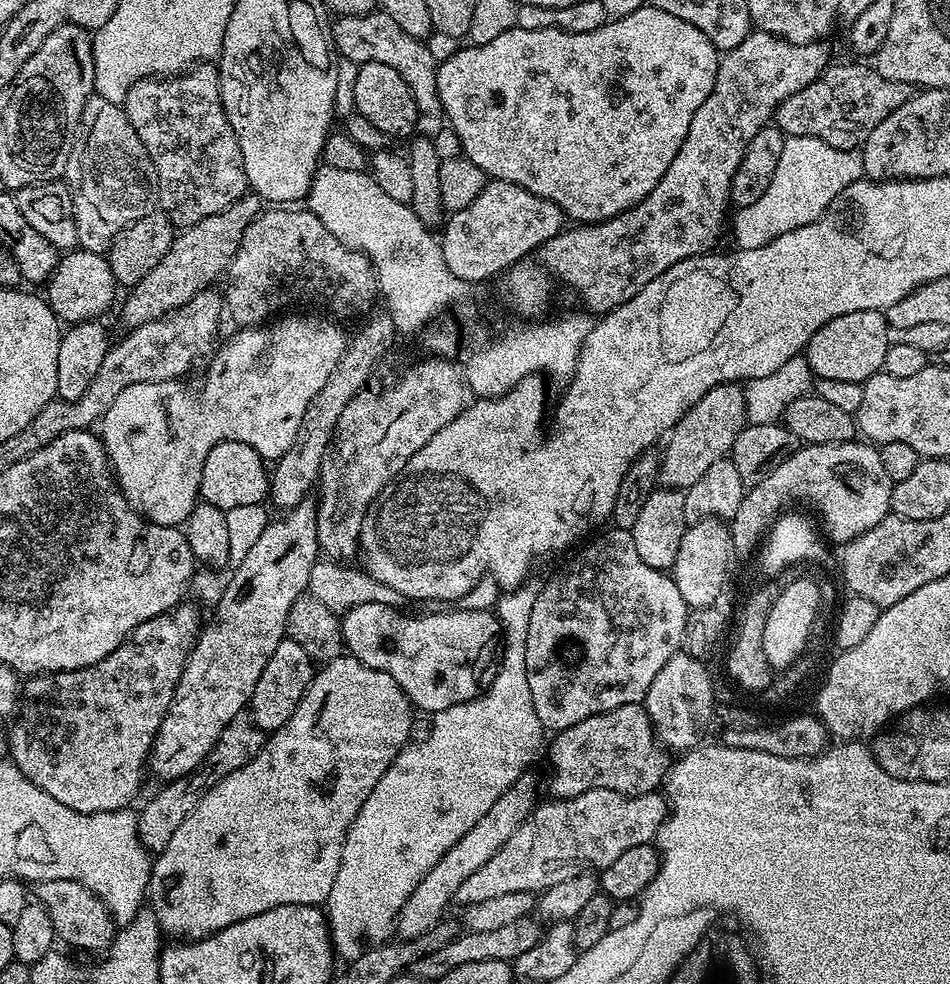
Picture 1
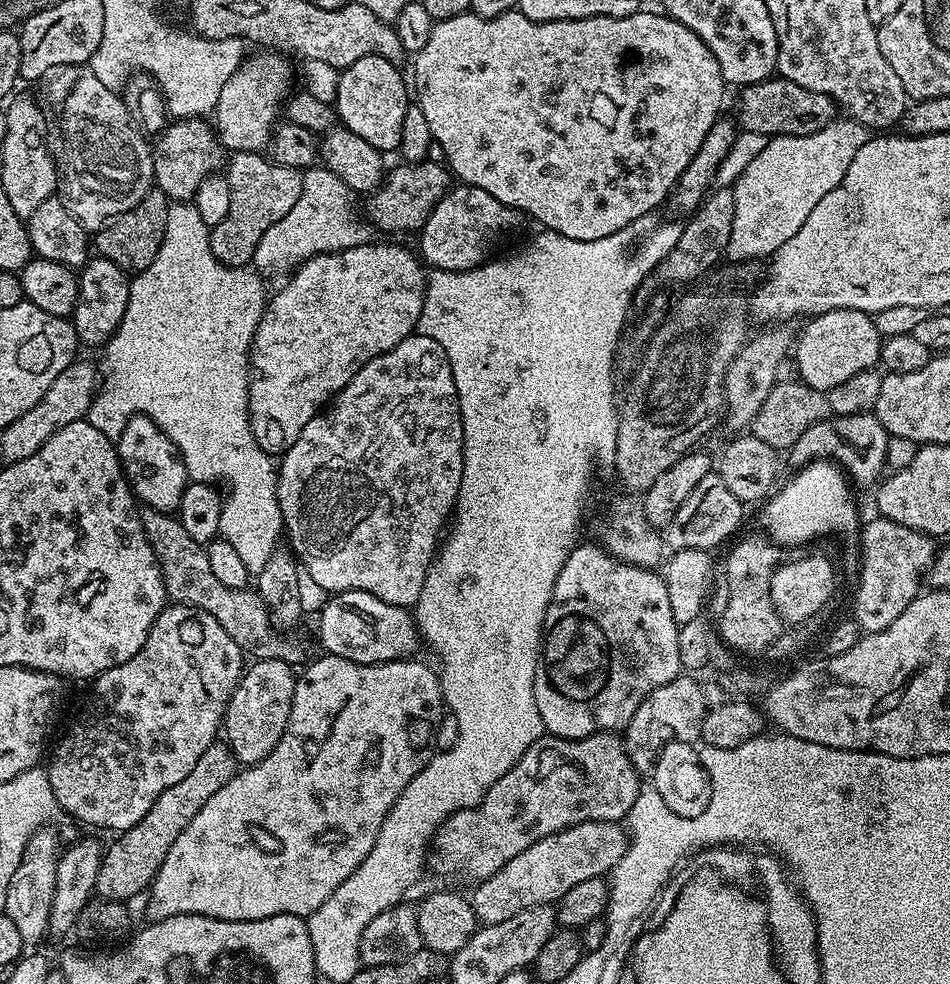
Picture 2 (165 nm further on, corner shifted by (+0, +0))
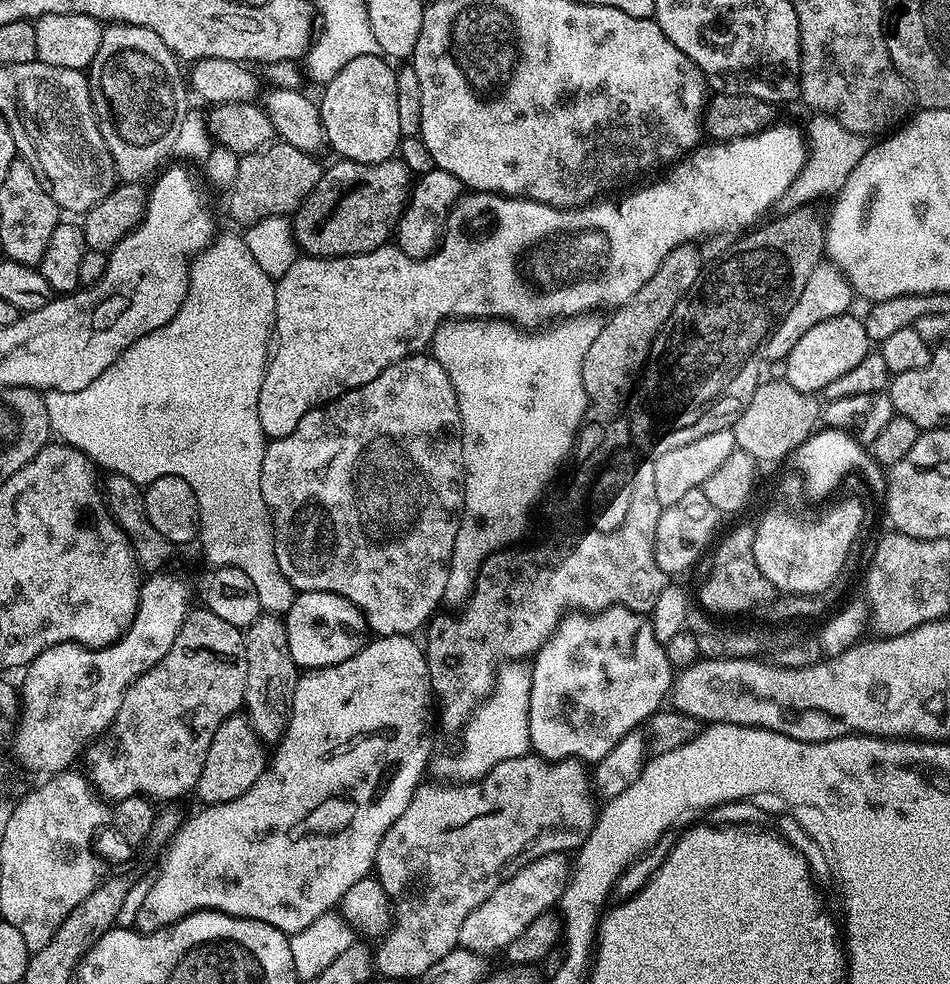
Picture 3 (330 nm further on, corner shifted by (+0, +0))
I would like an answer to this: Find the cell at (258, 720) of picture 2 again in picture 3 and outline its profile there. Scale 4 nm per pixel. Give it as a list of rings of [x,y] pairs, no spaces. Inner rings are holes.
[[[237,714],[226,718],[226,722],[222,722],[222,726],[214,730],[210,750],[206,750],[206,762],[202,766],[202,774],[194,789],[195,795],[200,795],[204,799],[203,803],[209,805],[230,802],[246,794],[246,790],[250,790],[250,786],[254,786],[254,782],[258,782],[258,778],[264,773],[266,767],[264,751],[266,745],[252,727],[247,715]]]

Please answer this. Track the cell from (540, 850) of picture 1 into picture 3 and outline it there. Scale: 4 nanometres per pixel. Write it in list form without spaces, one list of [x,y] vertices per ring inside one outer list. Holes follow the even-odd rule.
[[[555,852],[528,861],[526,866],[522,866],[522,870],[518,870],[508,880],[503,880],[498,890],[494,890],[494,894],[490,894],[490,898],[482,902],[482,906],[470,910],[466,922],[462,922],[462,930],[458,930],[459,947],[481,954],[489,954],[488,952],[498,948],[504,950],[534,918],[559,905],[568,885],[569,875],[570,860],[565,853]]]

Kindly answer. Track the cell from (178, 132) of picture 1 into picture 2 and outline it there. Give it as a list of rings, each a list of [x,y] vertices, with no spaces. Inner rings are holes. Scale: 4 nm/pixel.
[[[180,118],[169,123],[164,131],[159,133],[157,144],[154,144],[154,184],[161,192],[168,195],[169,201],[188,202],[195,197],[196,193],[205,187],[204,179],[211,172],[216,172],[225,167],[226,149],[220,142],[219,135],[211,123],[207,124],[204,118]]]

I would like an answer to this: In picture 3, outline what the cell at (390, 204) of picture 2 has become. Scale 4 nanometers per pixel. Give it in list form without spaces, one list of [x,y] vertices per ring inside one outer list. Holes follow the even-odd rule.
[[[343,158],[335,161],[320,173],[318,186],[310,190],[308,197],[300,203],[291,221],[292,232],[296,235],[297,245],[309,256],[357,256],[373,252],[375,248],[385,247],[393,239],[395,230],[400,225],[400,215],[412,195],[414,173],[398,158],[363,164]]]

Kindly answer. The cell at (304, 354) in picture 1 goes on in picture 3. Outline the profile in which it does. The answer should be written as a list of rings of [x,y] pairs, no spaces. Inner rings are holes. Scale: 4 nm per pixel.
[[[777,122],[772,125],[772,127],[767,128],[766,130],[762,130],[758,133],[757,136],[743,136],[742,138],[738,138],[737,140],[730,140],[727,142],[712,142],[709,143],[709,148],[704,148],[705,146],[697,147],[695,150],[688,153],[687,156],[683,157],[667,173],[668,180],[660,180],[657,184],[648,184],[645,188],[637,187],[635,190],[629,191],[627,193],[628,196],[625,200],[620,200],[617,202],[616,205],[612,204],[604,204],[608,202],[593,202],[583,208],[573,208],[573,209],[566,209],[566,208],[552,208],[549,204],[539,204],[538,202],[534,202],[533,200],[521,200],[514,196],[498,196],[494,192],[472,192],[471,194],[465,195],[463,198],[456,201],[455,206],[453,206],[452,211],[448,214],[448,223],[444,226],[444,235],[441,239],[439,249],[432,253],[432,255],[428,256],[424,260],[411,260],[410,257],[402,251],[401,248],[395,246],[385,246],[382,248],[375,248],[373,252],[367,252],[366,254],[358,254],[357,256],[309,256],[307,254],[301,255],[297,260],[292,263],[286,270],[286,274],[284,276],[279,277],[276,280],[276,322],[274,325],[274,347],[271,349],[270,355],[268,357],[268,366],[264,370],[264,377],[262,378],[262,390],[258,394],[258,422],[262,422],[262,430],[264,431],[265,437],[268,440],[277,440],[278,438],[282,438],[286,434],[294,434],[294,426],[298,426],[298,422],[302,422],[302,418],[306,415],[306,413],[311,410],[311,408],[315,408],[321,404],[328,404],[332,400],[337,400],[338,397],[341,396],[344,392],[349,392],[350,390],[354,390],[358,386],[362,386],[366,382],[371,382],[372,379],[378,378],[378,374],[382,374],[382,370],[386,370],[386,366],[390,366],[394,362],[398,362],[402,359],[403,356],[409,355],[409,353],[413,352],[416,354],[423,353],[425,349],[429,347],[432,343],[432,335],[436,333],[436,327],[440,325],[440,323],[445,318],[478,318],[478,317],[486,317],[486,318],[509,318],[518,322],[524,322],[520,320],[526,320],[528,322],[532,322],[534,320],[542,320],[548,316],[569,316],[575,315],[577,312],[585,311],[588,306],[596,306],[598,304],[612,304],[611,306],[619,306],[625,304],[627,300],[631,298],[632,295],[635,294],[636,291],[640,289],[640,287],[651,278],[651,276],[656,273],[658,270],[658,266],[662,261],[666,258],[666,254],[670,254],[670,250],[674,250],[680,244],[687,244],[689,242],[695,241],[697,238],[695,236],[700,236],[703,232],[720,232],[723,230],[727,224],[732,224],[735,220],[740,219],[748,219],[752,218],[759,214],[759,212],[764,211],[779,195],[780,197],[787,191],[787,187],[792,183],[792,180],[797,172],[799,172],[802,164],[803,164],[803,157],[804,157],[804,149],[806,146],[806,136],[803,131],[800,132],[798,129],[795,128],[792,124],[783,124],[783,122]]]

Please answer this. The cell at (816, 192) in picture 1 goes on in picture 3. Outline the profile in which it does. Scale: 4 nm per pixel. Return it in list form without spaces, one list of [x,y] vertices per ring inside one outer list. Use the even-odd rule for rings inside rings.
[[[816,114],[806,127],[806,155],[803,164],[787,187],[786,199],[792,206],[808,206],[811,200],[820,200],[823,196],[832,198],[839,193],[840,187],[850,178],[854,166],[862,162],[866,147],[865,137],[857,132],[846,130],[833,116]]]

